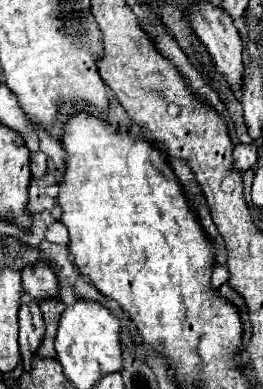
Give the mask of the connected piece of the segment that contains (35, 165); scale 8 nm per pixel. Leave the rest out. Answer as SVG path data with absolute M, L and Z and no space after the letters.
M32 152L30 172L32 172L32 178L40 178L46 174L46 154L44 152Z

